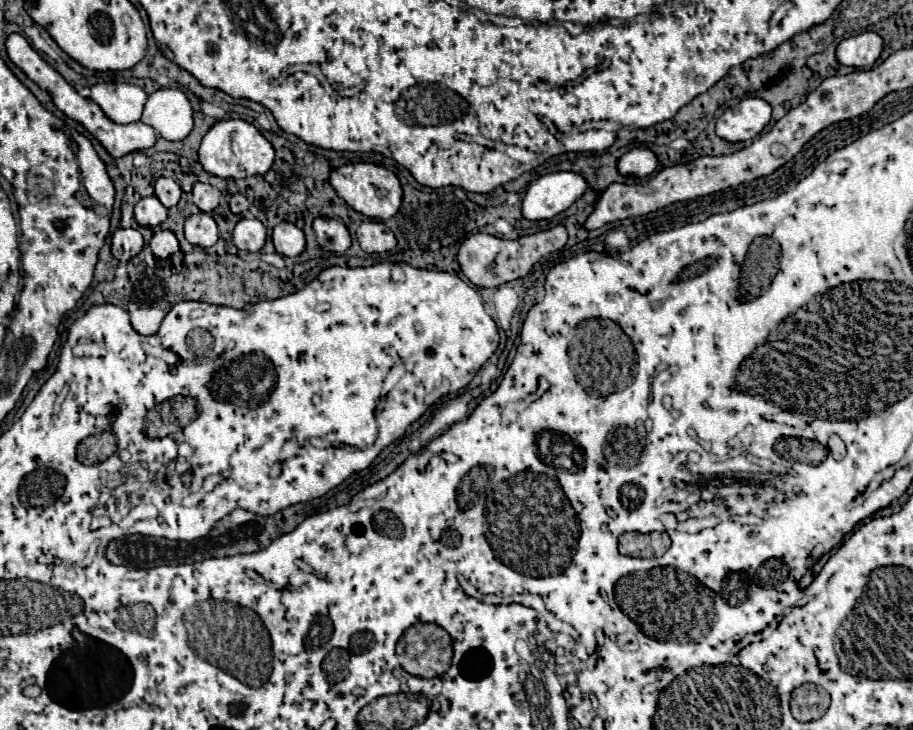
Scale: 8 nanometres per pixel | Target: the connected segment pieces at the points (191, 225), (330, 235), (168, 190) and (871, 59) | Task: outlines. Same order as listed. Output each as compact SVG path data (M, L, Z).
M199 212L195 216L189 216L185 222L185 238L201 248L209 248L219 240L217 224L207 212Z
M315 218L313 230L317 236L317 242L323 250L343 254L351 246L351 236L347 226L341 220L335 218Z
M159 178L155 182L155 196L159 198L159 202L165 208L173 208L173 206L177 206L177 202L181 198L181 188L171 178Z
M875 32L851 36L837 46L837 60L853 68L871 68L881 56L883 40Z

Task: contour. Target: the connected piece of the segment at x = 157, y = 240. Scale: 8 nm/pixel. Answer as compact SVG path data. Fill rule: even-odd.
M159 228L153 232L149 246L157 258L169 258L171 254L175 254L179 250L179 242L177 242L175 234L171 230L159 230Z

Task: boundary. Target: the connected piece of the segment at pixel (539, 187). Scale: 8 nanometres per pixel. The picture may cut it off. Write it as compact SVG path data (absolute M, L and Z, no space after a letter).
M555 172L545 174L529 184L523 198L523 218L527 220L551 220L559 212L567 210L581 194L587 184L579 174Z

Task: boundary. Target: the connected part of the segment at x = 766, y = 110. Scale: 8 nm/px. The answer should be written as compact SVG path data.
M755 96L743 98L737 106L723 112L717 120L717 136L727 142L755 138L771 120L771 106Z

